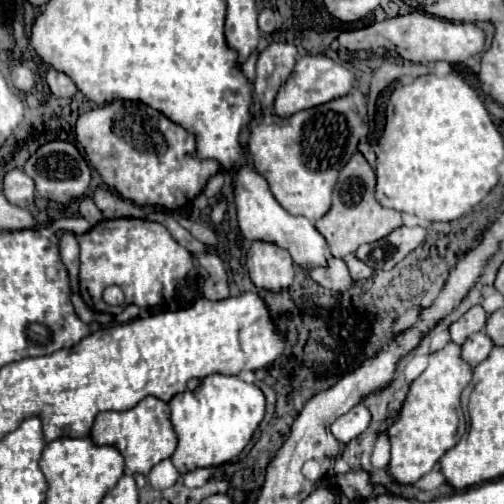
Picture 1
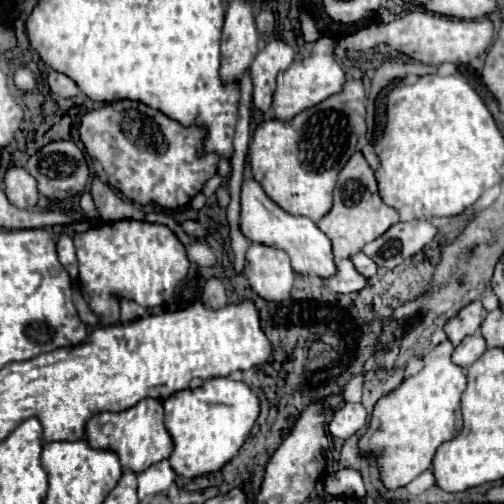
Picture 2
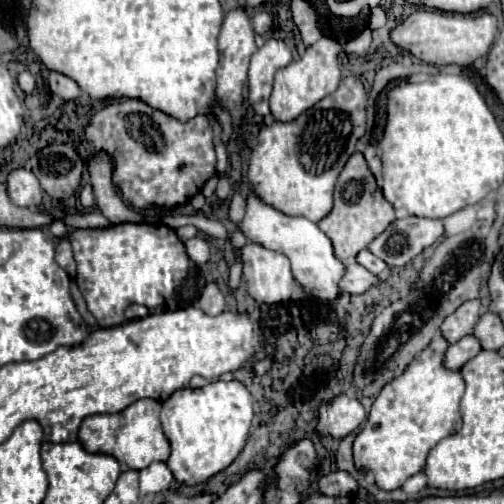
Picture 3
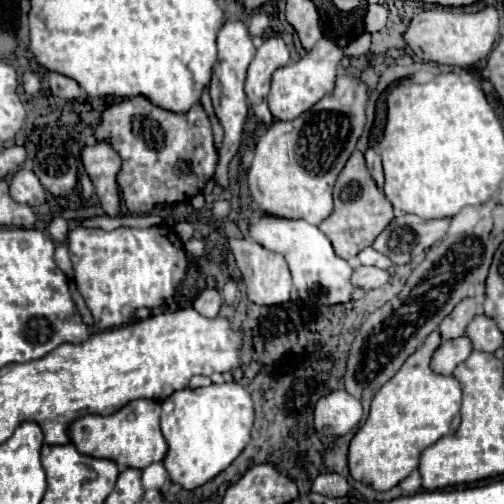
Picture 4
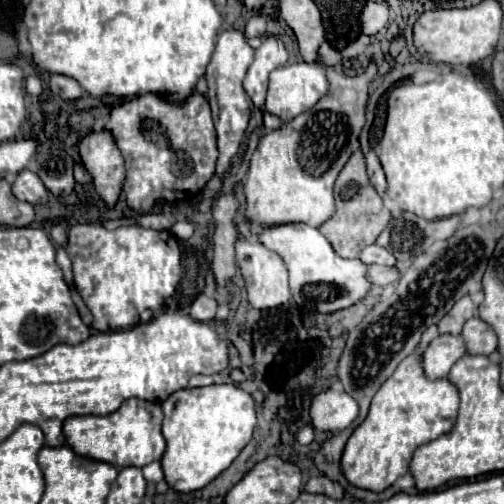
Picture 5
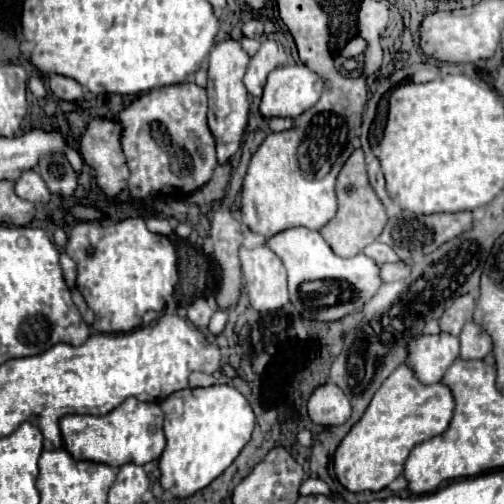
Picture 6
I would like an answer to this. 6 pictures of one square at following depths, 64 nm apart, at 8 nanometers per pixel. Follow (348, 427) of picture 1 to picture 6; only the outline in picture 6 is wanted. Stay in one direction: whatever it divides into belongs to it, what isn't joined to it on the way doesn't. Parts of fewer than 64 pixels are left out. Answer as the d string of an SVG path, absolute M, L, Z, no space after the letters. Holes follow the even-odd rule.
M332 382L316 388L308 400L308 416L316 426L342 426L352 416L352 406L346 394Z

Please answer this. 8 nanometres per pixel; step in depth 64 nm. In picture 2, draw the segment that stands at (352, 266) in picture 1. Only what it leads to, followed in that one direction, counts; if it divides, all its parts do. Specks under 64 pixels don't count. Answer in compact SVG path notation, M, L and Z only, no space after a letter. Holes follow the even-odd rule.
M362 252L356 254L356 256L352 256L350 260L352 260L354 268L356 268L362 276L366 276L366 278L370 278L370 276L374 276L374 274L378 272L378 266L376 266L372 260L368 260L368 256L364 256Z

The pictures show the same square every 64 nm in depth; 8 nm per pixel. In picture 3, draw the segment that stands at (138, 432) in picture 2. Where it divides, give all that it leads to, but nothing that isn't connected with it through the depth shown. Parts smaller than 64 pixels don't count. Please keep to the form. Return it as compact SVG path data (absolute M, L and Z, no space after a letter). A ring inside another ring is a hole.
M152 398L138 400L118 414L94 414L88 416L78 432L78 440L88 452L104 452L114 456L122 466L132 470L148 468L156 460L168 460L170 442L160 426L160 402Z

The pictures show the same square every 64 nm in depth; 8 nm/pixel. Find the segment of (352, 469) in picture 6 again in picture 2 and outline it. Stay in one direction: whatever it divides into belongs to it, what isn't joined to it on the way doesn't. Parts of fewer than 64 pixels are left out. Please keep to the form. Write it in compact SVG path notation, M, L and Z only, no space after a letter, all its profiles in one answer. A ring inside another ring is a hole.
M446 340L424 354L424 368L414 378L404 380L396 390L384 396L372 414L366 434L360 438L360 450L370 456L384 452L378 460L380 476L386 488L406 486L432 466L440 444L456 436L456 410L466 388L466 370L452 362L454 346Z

